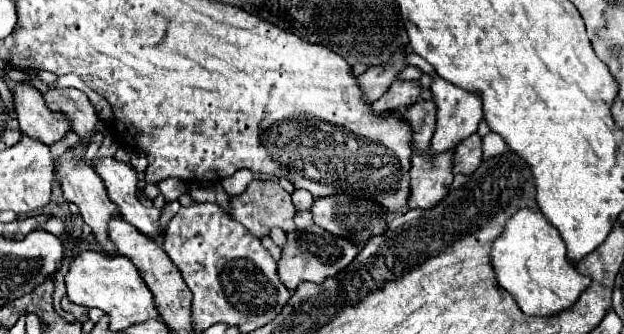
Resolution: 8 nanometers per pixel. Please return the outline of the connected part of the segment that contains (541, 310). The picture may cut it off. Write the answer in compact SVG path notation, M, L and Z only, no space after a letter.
M533 209L517 211L517 215L513 215L509 219L503 233L491 245L491 267L497 275L497 285L515 299L517 307L525 315L543 315L543 317L557 315L557 313L569 309L577 301L579 294L585 289L585 285L589 285L591 279L581 275L577 271L577 267L571 265L565 256L566 246L559 231L543 217L541 211L533 211Z

